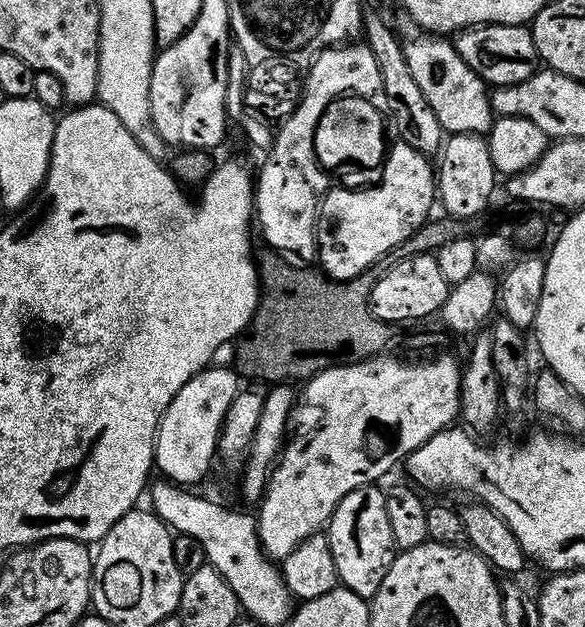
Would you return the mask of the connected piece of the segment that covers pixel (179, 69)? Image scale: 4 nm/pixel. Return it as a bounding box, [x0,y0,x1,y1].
[149,23,233,149]

